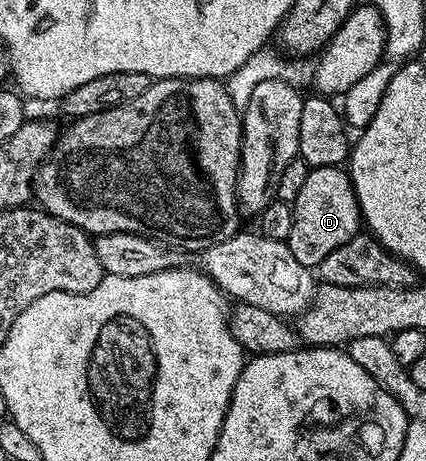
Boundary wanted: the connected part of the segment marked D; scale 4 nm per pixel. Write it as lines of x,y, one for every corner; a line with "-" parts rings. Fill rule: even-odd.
343,167
310,168
293,204
293,229
286,243
301,265
315,269
337,245
345,245
361,231
357,193

